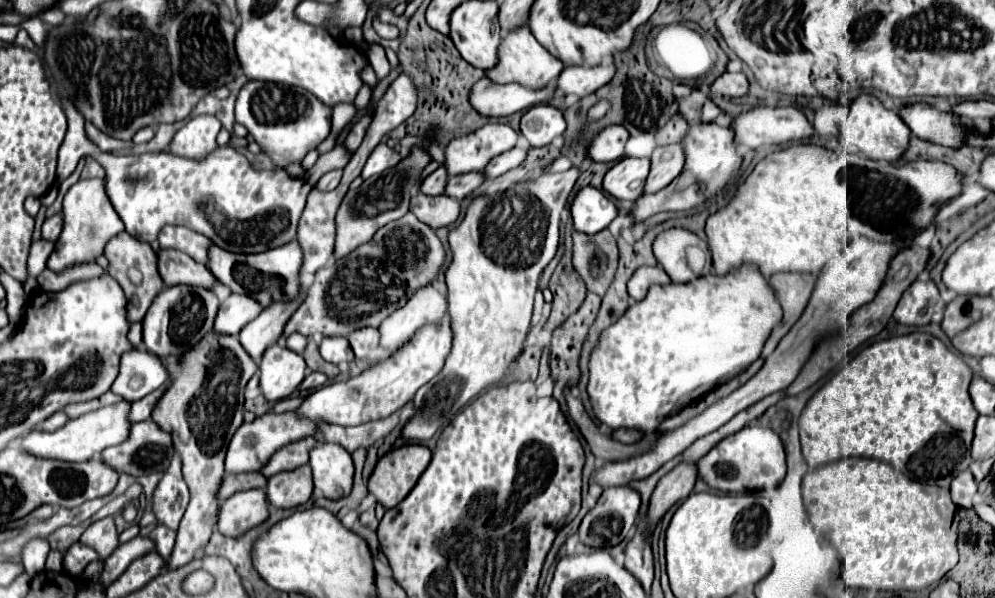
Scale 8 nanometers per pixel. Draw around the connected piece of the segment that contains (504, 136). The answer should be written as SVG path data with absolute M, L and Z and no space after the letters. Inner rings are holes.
M484 125L482 129L452 140L445 148L445 164L451 176L482 172L496 157L518 143L520 133L510 125Z

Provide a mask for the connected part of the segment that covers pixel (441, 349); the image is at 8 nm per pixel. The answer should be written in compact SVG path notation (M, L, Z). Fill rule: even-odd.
M446 313L440 323L420 327L410 337L410 341L406 341L406 345L402 345L396 353L392 353L384 361L368 367L358 377L316 389L302 401L302 405L294 413L300 419L314 421L316 425L334 423L344 427L388 417L390 413L404 407L422 385L432 381L442 371L446 355L450 355L450 347L452 347L452 323L450 315Z

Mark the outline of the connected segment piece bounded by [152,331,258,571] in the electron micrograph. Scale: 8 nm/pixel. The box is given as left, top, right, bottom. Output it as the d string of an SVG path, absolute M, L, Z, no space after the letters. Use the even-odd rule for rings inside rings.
M210 333L206 335L198 347L194 347L192 351L188 351L182 357L180 365L168 365L170 371L170 379L172 385L170 389L164 393L164 397L158 401L158 405L152 411L152 421L158 423L158 427L166 429L166 433L172 435L172 443L174 449L180 453L182 459L182 473L184 479L190 487L190 505L180 521L178 527L178 537L176 537L176 545L174 551L168 559L166 569L174 571L182 565L186 565L188 561L194 559L196 551L200 547L204 547L214 531L216 525L216 515L218 515L218 503L216 503L216 491L220 487L220 481L224 477L224 455L226 455L226 447L234 435L234 431L242 425L242 415L244 415L244 387L248 383L248 379L256 373L256 363L246 355L246 351L242 349L242 345L238 343L236 337L230 335L218 335L218 333Z

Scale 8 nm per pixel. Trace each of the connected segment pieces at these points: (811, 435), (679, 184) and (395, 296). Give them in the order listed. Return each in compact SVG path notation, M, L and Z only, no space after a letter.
M916 331L878 341L862 349L806 403L800 415L802 455L810 469L846 457L880 459L912 481L950 487L954 475L968 469L972 463L970 443L978 411L968 393L970 381L972 369L930 333Z
M692 123L684 139L684 151L686 151L686 165L678 175L678 179L674 179L674 183L670 183L662 191L654 195L642 195L636 201L636 209L632 213L636 221L642 221L660 211L696 209L698 205L712 199L718 191L722 191L738 175L742 165L742 155L736 149L732 129L720 127L716 123Z
M406 213L402 219L392 221L382 229L378 229L378 233L368 243L360 245L342 259L332 259L326 267L322 267L322 271L314 275L314 283L310 285L306 299L284 325L282 339L286 339L292 333L300 333L304 337L312 337L314 333L320 333L322 337L348 337L350 331L356 331L358 327L380 327L382 319L392 315L398 307L402 307L410 299L412 283L414 291L426 287L436 279L444 263L446 263L446 249L438 239L436 231L418 221L414 213Z

